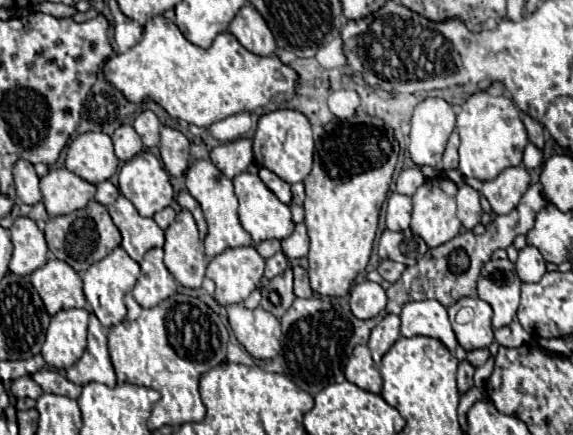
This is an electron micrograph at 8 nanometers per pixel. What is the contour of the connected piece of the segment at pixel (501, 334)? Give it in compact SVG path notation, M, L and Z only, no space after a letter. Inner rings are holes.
M513 319L511 325L495 329L495 341L503 347L521 347L531 341L531 335L521 327L517 319Z

